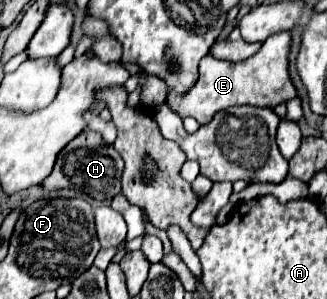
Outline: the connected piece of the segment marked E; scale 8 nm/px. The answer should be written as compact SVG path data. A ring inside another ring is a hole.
M291 32L271 34L261 50L243 62L223 62L207 54L199 62L199 78L197 82L183 94L169 90L167 106L179 116L193 116L197 122L207 124L215 112L225 110L235 104L253 104L253 106L277 106L289 98L297 96L297 88L289 76L289 50L291 50Z

